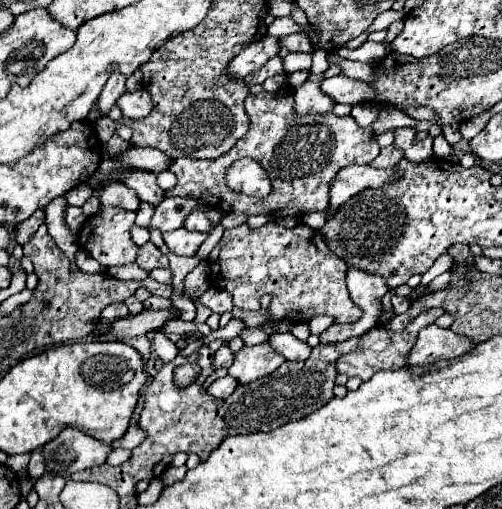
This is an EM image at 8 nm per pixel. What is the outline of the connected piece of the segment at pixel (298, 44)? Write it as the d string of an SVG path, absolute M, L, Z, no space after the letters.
M292 33L286 37L280 37L280 43L288 51L312 51L312 43L306 33Z

